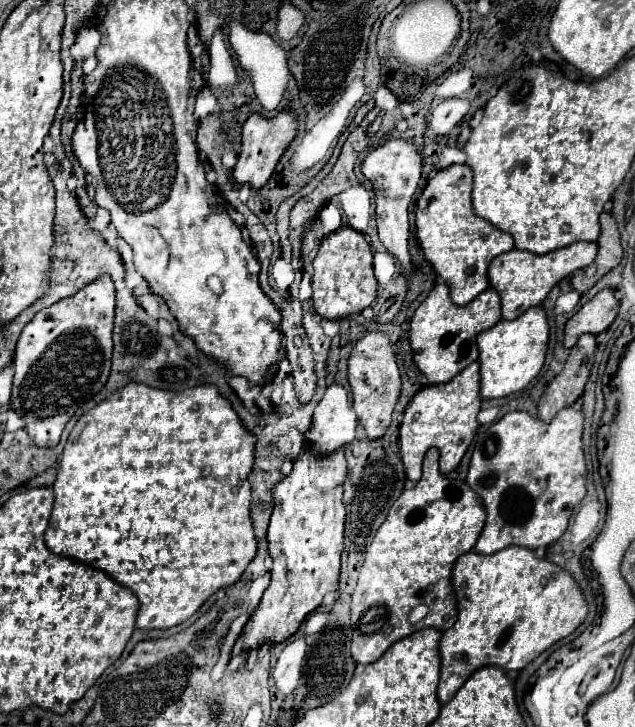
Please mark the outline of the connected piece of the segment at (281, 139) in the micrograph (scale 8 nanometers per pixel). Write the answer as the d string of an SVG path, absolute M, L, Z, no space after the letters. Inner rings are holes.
M281 111L279 115L275 115L271 119L265 119L257 113L253 113L245 121L243 131L241 131L241 149L237 155L237 163L231 169L231 181L237 185L247 183L253 189L263 187L269 181L269 177L273 175L277 161L281 159L281 155L285 153L289 143L295 139L295 129L297 129L297 119L291 111Z

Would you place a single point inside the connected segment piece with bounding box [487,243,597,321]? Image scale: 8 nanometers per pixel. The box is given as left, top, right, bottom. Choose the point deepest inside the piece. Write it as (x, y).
(522, 279)

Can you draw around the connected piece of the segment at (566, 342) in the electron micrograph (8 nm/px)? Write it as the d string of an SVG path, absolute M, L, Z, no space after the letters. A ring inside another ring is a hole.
M603 289L599 291L591 301L587 301L567 323L565 323L565 337L563 337L563 347L573 347L577 339L583 333L597 335L605 331L615 315L619 311L619 301L615 299L613 289Z

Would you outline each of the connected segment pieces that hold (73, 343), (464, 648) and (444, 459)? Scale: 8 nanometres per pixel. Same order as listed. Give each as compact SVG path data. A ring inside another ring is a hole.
M109 275L97 277L93 283L85 285L75 295L61 299L59 303L41 309L31 323L25 325L17 347L15 347L15 379L13 379L13 395L11 409L17 409L25 417L25 429L39 447L55 447L59 437L69 421L69 407L75 403L89 401L93 395L101 391L101 387L109 379L111 369L111 331L115 317L115 287Z
M507 547L495 555L479 555L475 551L469 551L455 561L451 581L459 617L455 625L441 635L439 641L441 675L437 699L441 705L451 701L459 687L477 669L495 665L503 671L521 671L527 663L531 663L553 643L571 635L587 617L587 603L573 577L561 567L549 563L547 559L537 559L535 553L525 547Z
M471 363L467 369L463 369L459 375L455 375L447 383L439 385L427 385L423 387L407 405L403 423L399 427L399 449L401 449L401 461L405 467L407 479L417 483L421 479L421 461L427 449L435 447L439 451L439 471L443 475L451 473L461 457L465 455L467 447L473 441L473 435L479 427L477 413L481 409L481 397L479 397L479 363Z

